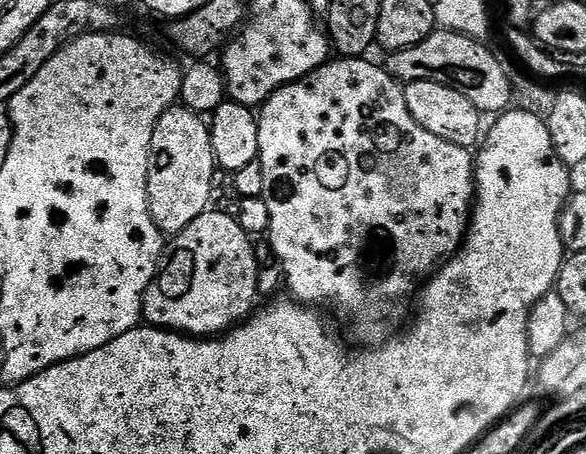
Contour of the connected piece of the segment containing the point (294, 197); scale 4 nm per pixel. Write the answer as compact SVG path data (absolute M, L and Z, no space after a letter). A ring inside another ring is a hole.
M340 57L329 60L328 64L318 67L308 77L301 81L291 81L289 85L284 85L274 95L267 97L263 105L258 109L258 147L260 155L258 158L259 192L264 195L264 205L268 208L268 241L272 244L272 253L280 260L280 269L284 272L284 277L288 280L288 289L295 300L309 306L319 307L321 310L333 309L340 317L353 317L356 321L392 321L400 313L399 301L411 291L412 285L419 286L437 267L444 264L452 254L460 250L464 244L464 238L468 232L468 226L472 219L472 211L476 200L476 162L473 154L462 147L454 147L454 143L446 143L446 139L438 139L438 135L430 135L426 127L418 127L414 115L410 115L410 107L406 107L406 95L404 85L392 76L391 72L383 64L375 65L364 57Z

